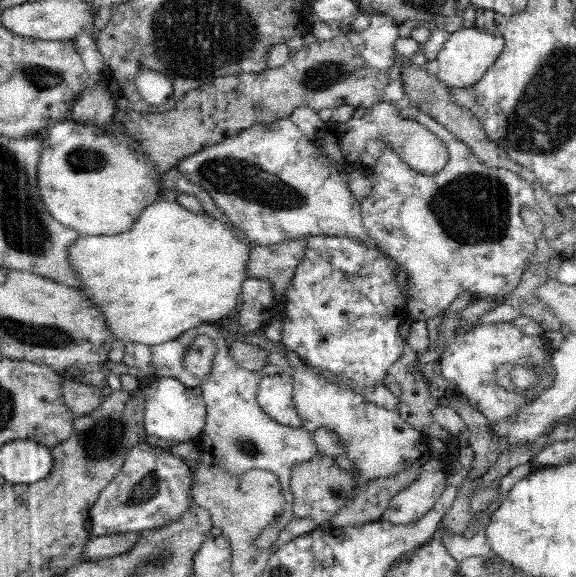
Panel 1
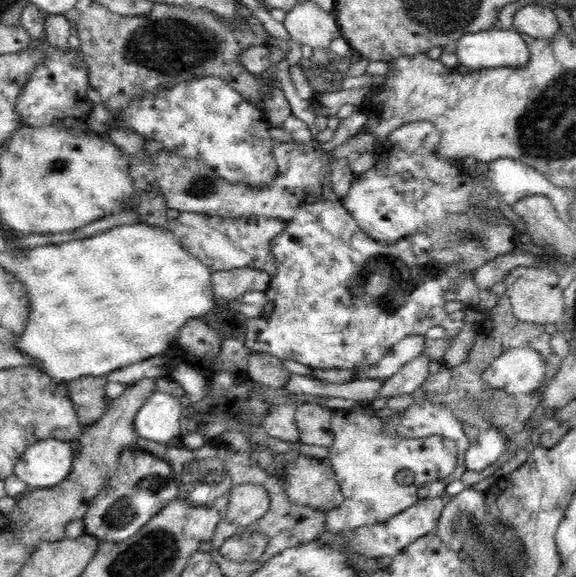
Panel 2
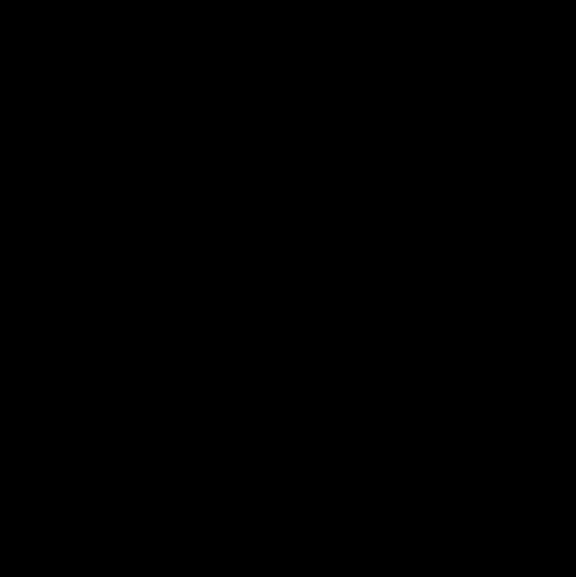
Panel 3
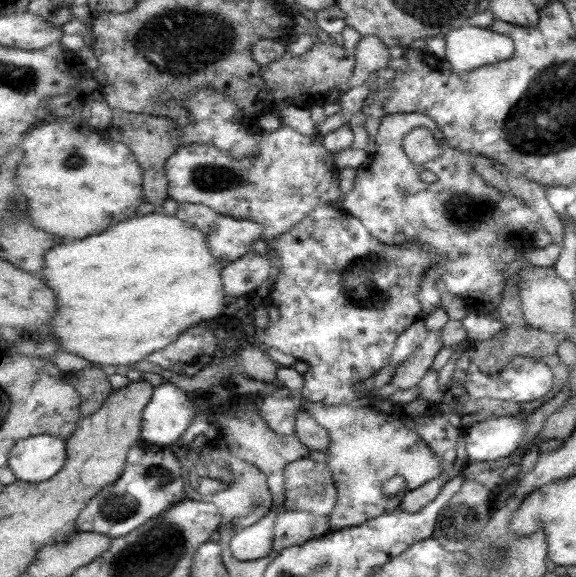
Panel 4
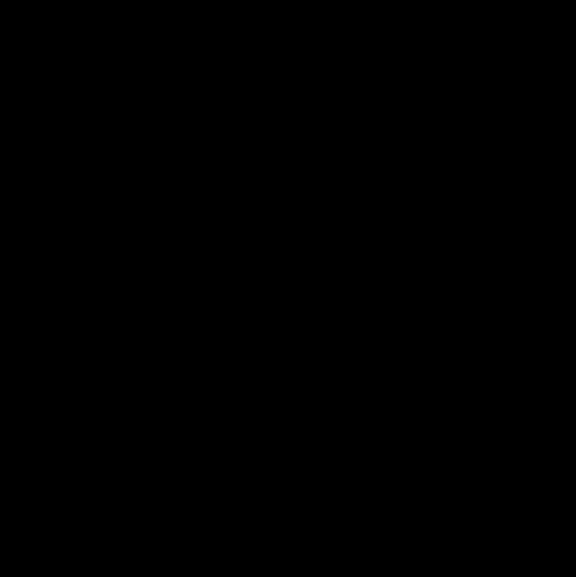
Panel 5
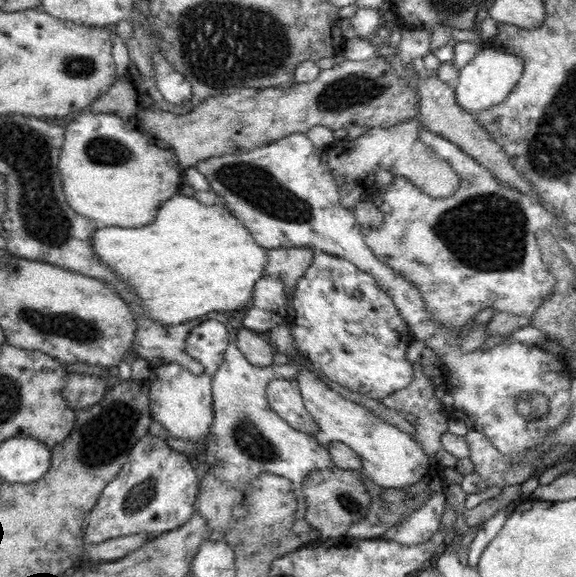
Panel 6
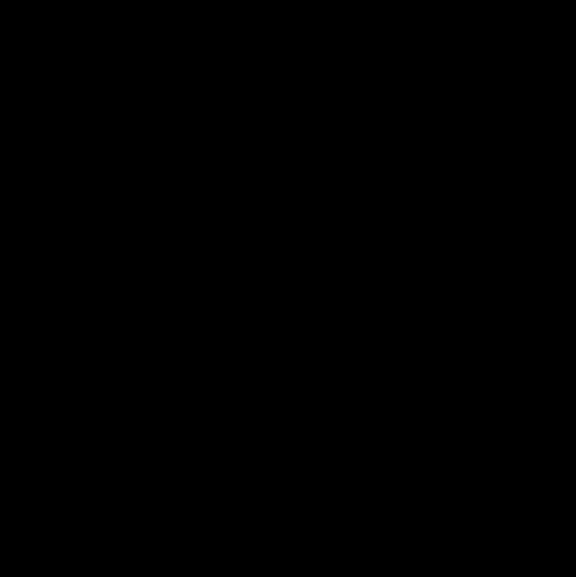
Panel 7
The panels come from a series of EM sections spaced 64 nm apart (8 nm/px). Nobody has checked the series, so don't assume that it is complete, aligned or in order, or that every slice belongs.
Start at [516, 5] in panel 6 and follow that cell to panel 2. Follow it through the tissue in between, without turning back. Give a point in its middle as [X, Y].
[538, 22]

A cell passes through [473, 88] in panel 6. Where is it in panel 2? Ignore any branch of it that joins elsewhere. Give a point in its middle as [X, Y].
[500, 50]

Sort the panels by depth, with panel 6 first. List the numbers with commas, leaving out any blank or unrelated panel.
6, 1, 4, 2

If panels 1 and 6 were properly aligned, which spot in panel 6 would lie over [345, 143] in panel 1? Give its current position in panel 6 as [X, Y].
[353, 162]

